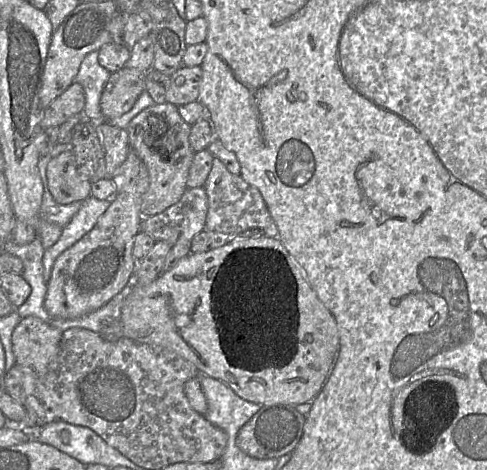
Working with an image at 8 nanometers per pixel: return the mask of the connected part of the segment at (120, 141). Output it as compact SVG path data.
M109 121L97 123L96 129L105 150L106 176L112 178L129 153L128 133Z

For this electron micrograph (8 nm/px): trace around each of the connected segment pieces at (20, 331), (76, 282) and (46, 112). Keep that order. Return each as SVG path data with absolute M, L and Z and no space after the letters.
M36 316L21 318L12 333L15 365L44 375L58 354L63 331Z
M141 163L134 192L117 192L107 210L99 217L95 226L73 246L65 250L55 261L48 281L44 307L51 318L75 319L89 314L109 302L134 280L138 261L133 256L136 235L141 231L140 206L149 186L147 168Z
M73 82L47 108L42 111L41 126L45 130L49 127L60 126L75 115L82 115L85 106L83 87Z

